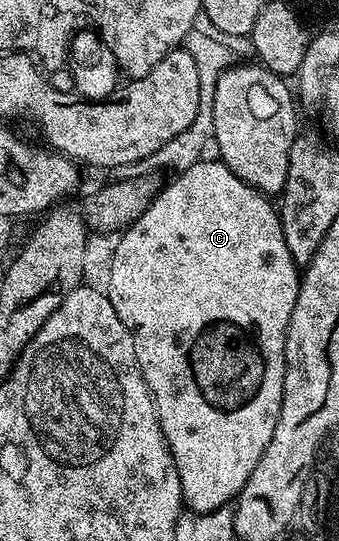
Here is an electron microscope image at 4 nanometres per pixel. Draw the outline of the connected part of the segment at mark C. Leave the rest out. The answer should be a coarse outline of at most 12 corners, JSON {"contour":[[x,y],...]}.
{"contour":[[196,161],[106,285],[193,514],[274,436],[301,279]]}

